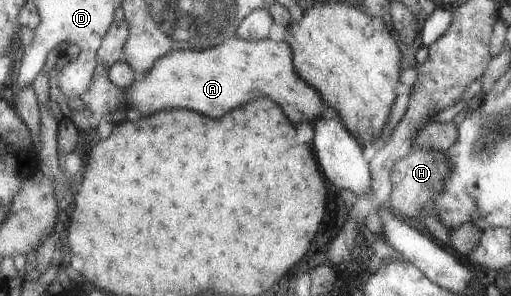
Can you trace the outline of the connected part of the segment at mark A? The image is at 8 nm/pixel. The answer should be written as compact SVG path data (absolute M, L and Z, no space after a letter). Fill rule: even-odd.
M234 36L223 44L208 49L181 49L163 57L148 75L141 76L132 87L124 89L127 92L128 102L136 104L142 114L154 114L162 108L194 108L196 112L210 114L212 118L220 118L226 112L248 104L256 98L272 98L284 106L284 112L292 122L316 122L324 114L324 100L312 86L306 86L304 78L296 74L295 60L291 47L286 42L276 42L272 38L261 40L242 39Z

